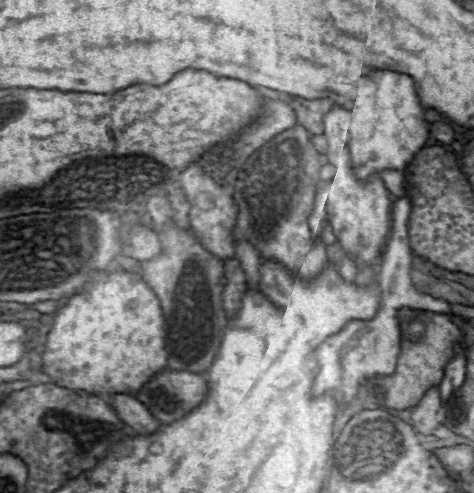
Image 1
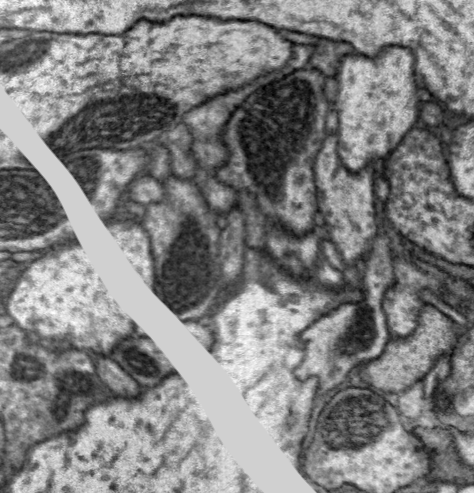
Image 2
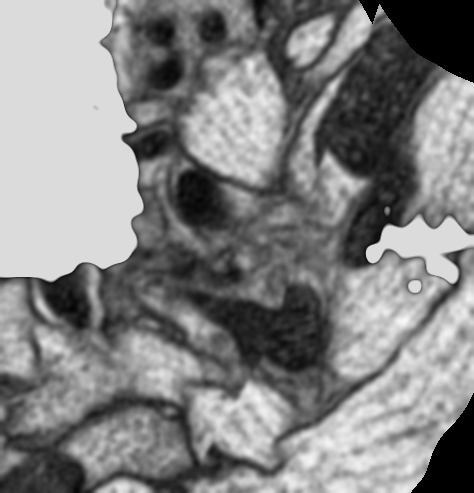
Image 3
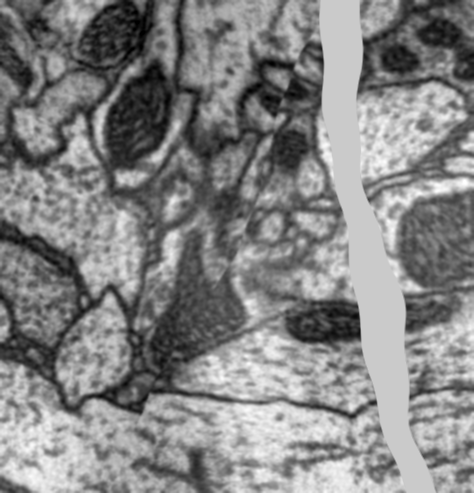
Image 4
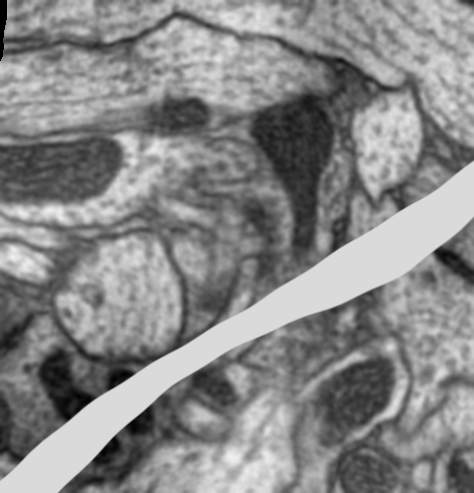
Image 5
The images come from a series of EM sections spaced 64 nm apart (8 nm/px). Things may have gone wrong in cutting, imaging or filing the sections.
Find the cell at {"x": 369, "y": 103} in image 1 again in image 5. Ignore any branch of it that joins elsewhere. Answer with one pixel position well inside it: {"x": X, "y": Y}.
{"x": 387, "y": 141}

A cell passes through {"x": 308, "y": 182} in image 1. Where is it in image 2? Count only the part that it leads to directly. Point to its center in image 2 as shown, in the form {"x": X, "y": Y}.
{"x": 273, "y": 140}

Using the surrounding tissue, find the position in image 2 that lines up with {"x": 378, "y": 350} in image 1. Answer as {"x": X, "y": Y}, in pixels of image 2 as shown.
{"x": 368, "y": 332}

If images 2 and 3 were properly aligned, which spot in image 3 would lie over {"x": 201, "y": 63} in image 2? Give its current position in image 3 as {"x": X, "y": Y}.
{"x": 378, "y": 309}

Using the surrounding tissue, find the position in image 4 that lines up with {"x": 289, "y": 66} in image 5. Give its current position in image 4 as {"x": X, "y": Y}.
{"x": 215, "y": 378}

